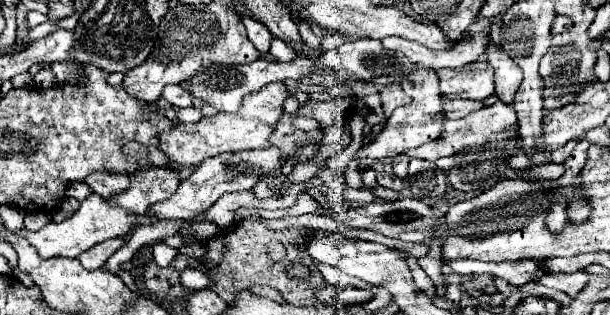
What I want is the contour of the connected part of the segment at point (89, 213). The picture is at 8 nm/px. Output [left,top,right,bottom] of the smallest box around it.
[17,194,139,258]

